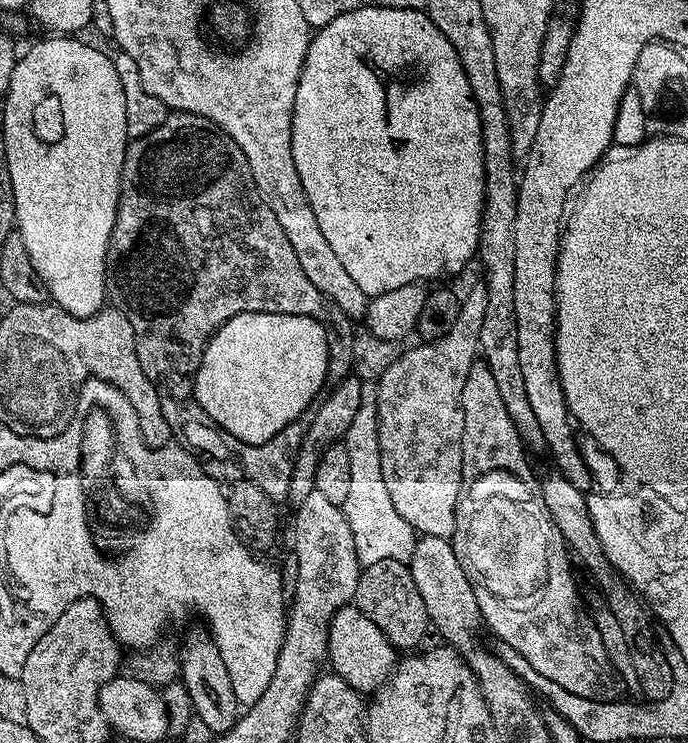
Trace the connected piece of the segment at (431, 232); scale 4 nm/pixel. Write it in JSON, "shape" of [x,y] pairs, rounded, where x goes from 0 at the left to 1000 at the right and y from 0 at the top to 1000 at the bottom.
{"shape":[[[536,3],[531,11],[516,11],[503,19],[491,19],[485,30],[480,30],[471,38],[458,39],[456,47],[448,55],[445,78],[439,89],[439,100],[433,105],[433,127],[427,127],[427,153],[424,155],[424,206],[427,207],[427,223],[433,229],[433,240],[439,245],[439,256],[445,256],[445,266],[456,283],[456,293],[462,293],[462,304],[468,304],[468,316],[474,326],[480,326],[485,342],[491,342],[503,369],[515,374],[515,380],[538,401],[549,396],[561,396],[561,390],[578,390],[578,385],[603,382],[606,380],[624,380],[638,371],[657,371],[669,366],[680,354],[688,354],[698,331],[698,300],[701,299],[701,283],[703,281],[703,203],[701,202],[701,167],[695,153],[695,143],[689,137],[689,127],[683,121],[683,110],[677,105],[677,94],[672,94],[672,83],[654,62],[648,46],[631,35],[631,30],[622,23],[621,15],[608,13],[567,13],[551,3]]]}

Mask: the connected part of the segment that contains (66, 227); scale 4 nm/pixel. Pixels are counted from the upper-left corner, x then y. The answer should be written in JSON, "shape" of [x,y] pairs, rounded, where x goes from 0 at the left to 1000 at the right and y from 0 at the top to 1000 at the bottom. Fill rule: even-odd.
{"shape":[[[81,46],[74,51],[64,51],[70,54],[58,54],[41,71],[31,74],[25,79],[20,89],[20,100],[15,105],[15,116],[12,117],[6,135],[6,178],[3,186],[9,191],[9,218],[15,223],[15,245],[20,250],[20,272],[23,273],[23,307],[29,314],[32,326],[38,326],[38,342],[44,342],[44,353],[49,355],[49,363],[55,369],[55,374],[61,377],[70,392],[74,408],[83,409],[90,417],[96,417],[102,423],[108,423],[113,428],[125,428],[134,425],[138,420],[145,419],[154,409],[154,394],[151,392],[151,354],[154,353],[154,336],[160,326],[160,315],[166,304],[166,293],[169,292],[169,279],[172,277],[172,261],[174,260],[174,236],[177,234],[177,218],[180,209],[189,192],[189,184],[183,175],[183,127],[177,127],[177,105],[172,105],[172,94],[166,94],[166,83],[163,75],[148,73],[148,67],[135,67],[134,63],[125,62],[121,52],[106,51],[99,46]]]}

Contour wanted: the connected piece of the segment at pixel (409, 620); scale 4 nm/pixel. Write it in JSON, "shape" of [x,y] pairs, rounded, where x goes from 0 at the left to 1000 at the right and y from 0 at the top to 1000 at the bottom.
{"shape":[[[563,754],[533,760],[523,773],[515,813],[578,875],[603,873],[603,867],[625,851],[619,810],[613,810],[613,799],[608,799],[608,789],[602,789],[602,778],[589,755]]]}

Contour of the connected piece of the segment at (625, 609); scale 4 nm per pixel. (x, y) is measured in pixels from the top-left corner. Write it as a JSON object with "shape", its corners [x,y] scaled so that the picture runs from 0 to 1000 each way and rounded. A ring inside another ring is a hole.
{"shape":[[[813,638],[789,642],[785,664],[791,672],[794,686],[799,686],[799,697],[805,697],[805,708],[820,720],[820,731],[834,744],[836,752],[843,754],[855,763],[858,774],[866,779],[866,786],[874,791],[881,803],[887,821],[892,821],[892,832],[904,843],[904,855],[916,873],[916,887],[922,890],[922,902],[927,907],[930,931],[935,941],[952,945],[968,939],[974,934],[977,908],[974,907],[974,891],[967,868],[959,868],[953,857],[955,841],[945,828],[943,820],[927,806],[917,790],[904,779],[900,769],[890,763],[890,758],[881,751],[875,740],[875,729],[863,713],[863,703],[855,690],[855,676],[850,664],[823,649],[823,643]],[[843,752],[843,754],[842,754]],[[949,840],[949,841],[948,841]]]}

